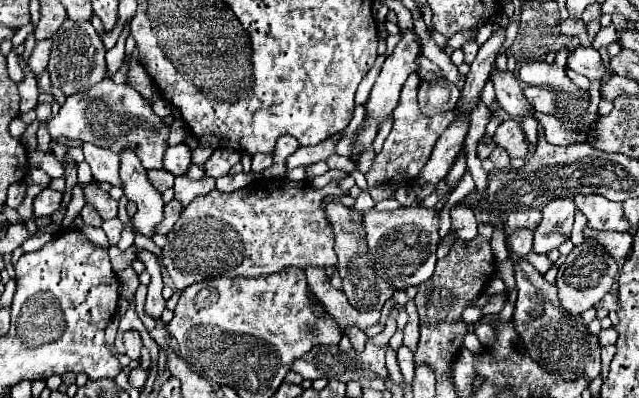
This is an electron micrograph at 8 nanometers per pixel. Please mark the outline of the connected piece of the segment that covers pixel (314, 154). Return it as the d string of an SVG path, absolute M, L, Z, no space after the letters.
M335 133L333 137L329 137L327 141L319 143L319 145L313 145L313 147L299 147L293 155L289 155L289 159L285 161L287 169L293 169L293 167L309 167L313 163L319 163L319 161L325 161L329 155L335 153L335 147L337 147L337 141L343 137L343 133Z

